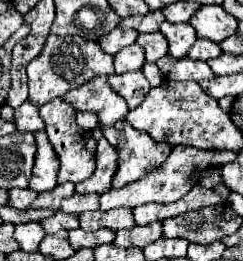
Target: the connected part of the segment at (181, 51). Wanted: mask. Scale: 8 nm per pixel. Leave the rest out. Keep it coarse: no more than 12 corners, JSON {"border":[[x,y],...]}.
{"border":[[161,24],[169,56],[187,56],[197,36],[191,24]]}

